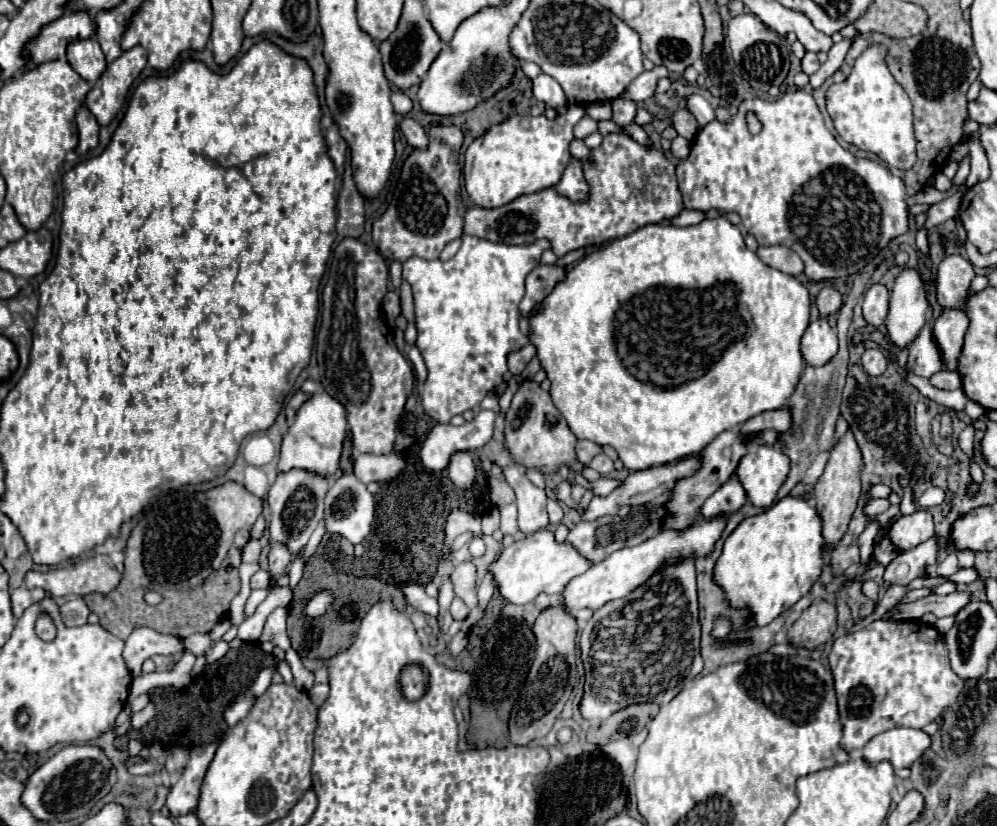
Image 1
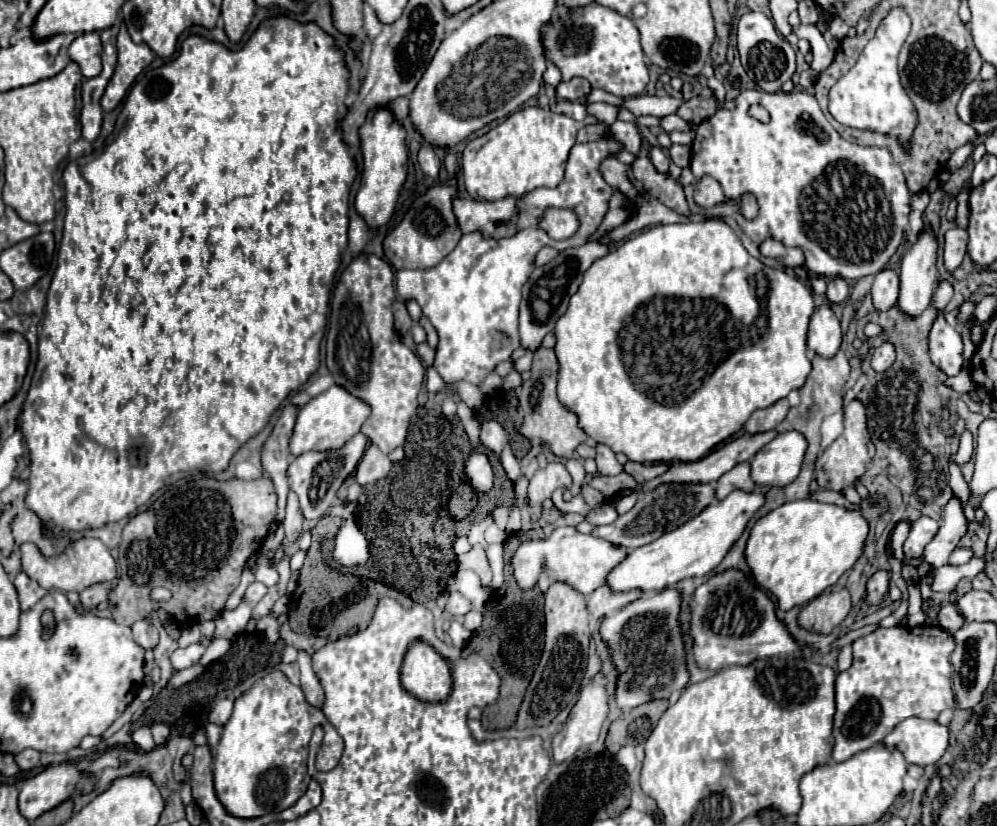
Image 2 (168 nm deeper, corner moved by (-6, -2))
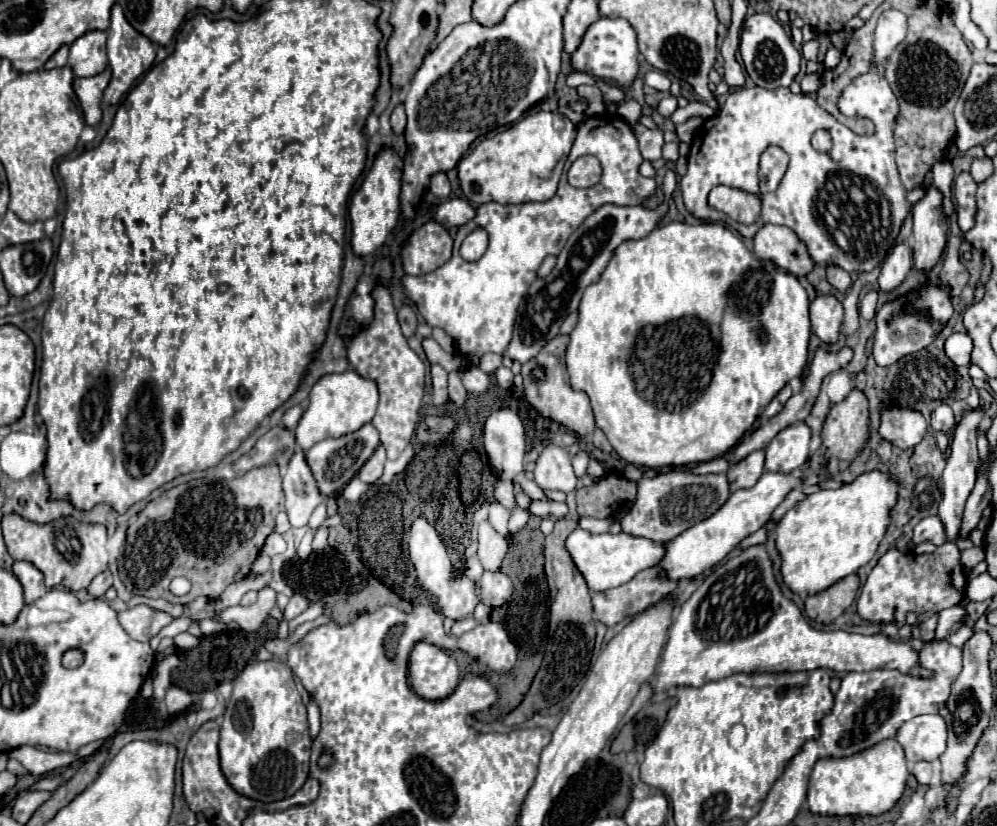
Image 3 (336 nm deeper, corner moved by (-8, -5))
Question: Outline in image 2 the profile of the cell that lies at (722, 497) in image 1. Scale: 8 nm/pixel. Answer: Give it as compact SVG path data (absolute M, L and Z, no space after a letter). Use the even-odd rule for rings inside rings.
M740 462L736 464L730 472L726 472L718 482L716 482L716 494L718 494L718 500L726 498L730 492L734 490L754 490L756 484L750 476L750 462Z

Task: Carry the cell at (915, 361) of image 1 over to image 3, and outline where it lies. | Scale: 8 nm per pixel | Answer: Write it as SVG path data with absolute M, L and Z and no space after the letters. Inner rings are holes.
M952 333L946 343L944 343L944 351L946 351L946 357L958 365L958 367L964 367L964 365L970 365L970 353L972 353L972 339L966 335L966 333Z

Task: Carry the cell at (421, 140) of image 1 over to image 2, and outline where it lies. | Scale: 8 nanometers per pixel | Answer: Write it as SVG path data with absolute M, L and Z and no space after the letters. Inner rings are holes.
M422 144L420 152L418 152L418 164L420 164L424 176L428 176L428 178L438 178L440 160L438 160L438 156L436 156L436 152L434 152L432 146Z

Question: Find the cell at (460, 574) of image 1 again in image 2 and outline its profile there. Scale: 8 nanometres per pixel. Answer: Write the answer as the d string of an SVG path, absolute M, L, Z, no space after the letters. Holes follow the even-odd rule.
M474 546L468 554L458 556L458 564L460 564L460 568L470 568L470 570L478 572L484 586L490 584L492 570L490 570L490 564L488 564L488 558L486 558L486 550L482 546Z

